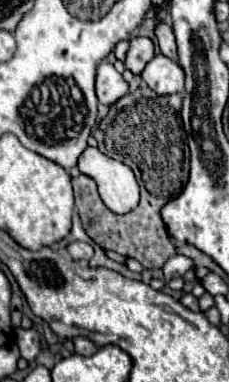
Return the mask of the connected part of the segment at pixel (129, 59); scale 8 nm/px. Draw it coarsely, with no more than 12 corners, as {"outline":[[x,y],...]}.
{"outline":[[131,37],[125,67],[139,75],[153,59],[149,37]]}

